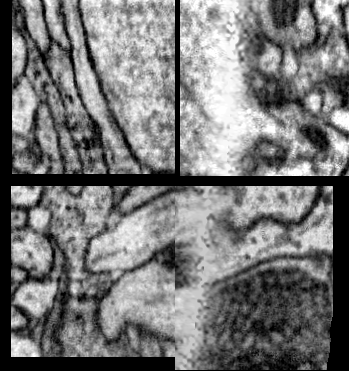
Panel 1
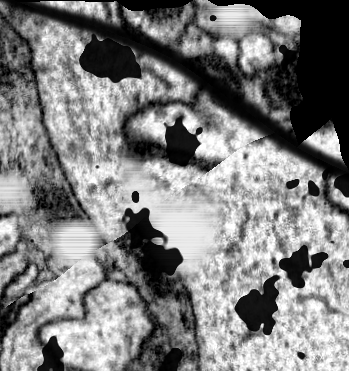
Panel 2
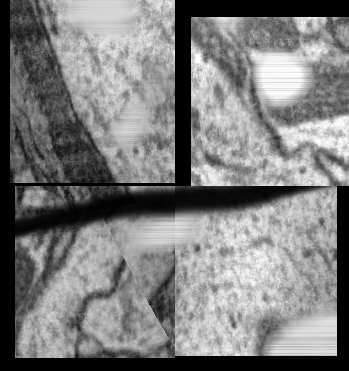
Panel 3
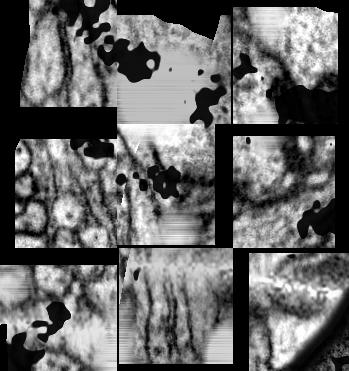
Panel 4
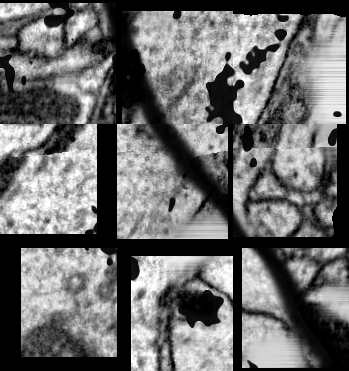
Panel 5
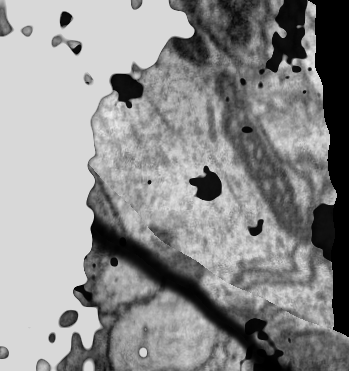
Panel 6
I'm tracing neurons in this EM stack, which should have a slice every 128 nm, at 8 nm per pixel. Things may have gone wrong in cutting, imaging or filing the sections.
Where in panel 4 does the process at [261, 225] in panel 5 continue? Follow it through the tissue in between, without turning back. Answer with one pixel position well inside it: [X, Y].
[50, 277]

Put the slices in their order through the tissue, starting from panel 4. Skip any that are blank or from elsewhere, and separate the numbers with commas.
4, 1, 6, 5, 3, 2

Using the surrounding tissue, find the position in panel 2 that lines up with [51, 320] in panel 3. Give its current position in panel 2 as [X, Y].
[35, 347]

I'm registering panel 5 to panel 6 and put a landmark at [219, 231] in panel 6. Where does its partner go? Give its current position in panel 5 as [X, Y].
[66, 207]

